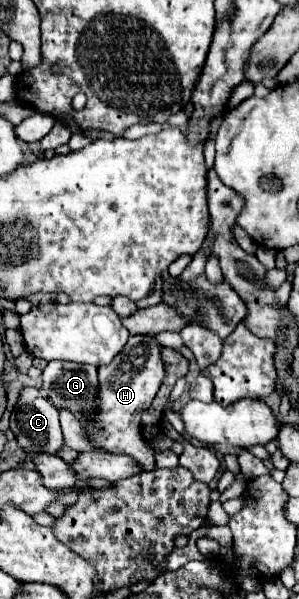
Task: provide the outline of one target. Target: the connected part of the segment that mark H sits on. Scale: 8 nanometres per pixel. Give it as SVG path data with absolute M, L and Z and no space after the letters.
M131 336L123 352L109 364L99 368L99 414L87 424L91 444L115 454L129 454L145 470L155 466L155 450L141 436L141 414L151 406L161 380L165 376L165 364L161 360L161 344L155 336Z

